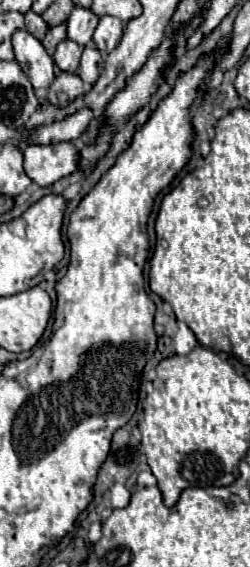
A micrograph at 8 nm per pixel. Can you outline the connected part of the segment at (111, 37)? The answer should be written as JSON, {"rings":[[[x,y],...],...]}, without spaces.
{"rings":[[[103,16],[93,34],[93,42],[103,54],[109,54],[121,40],[121,36],[123,36],[123,22],[113,16]]]}

